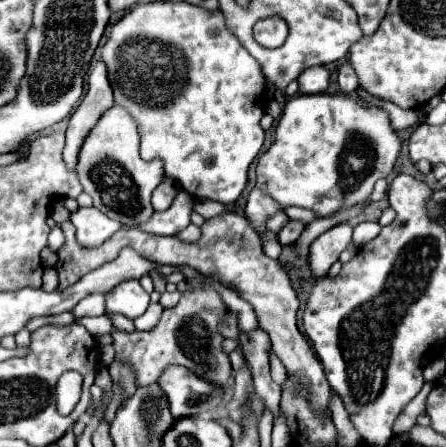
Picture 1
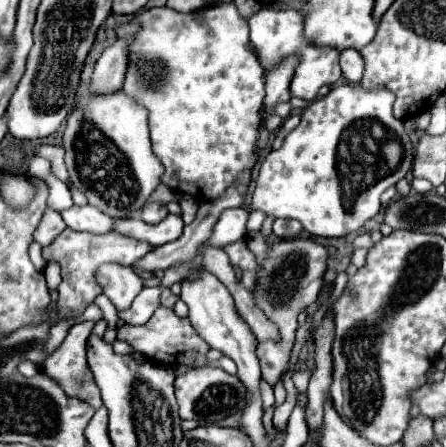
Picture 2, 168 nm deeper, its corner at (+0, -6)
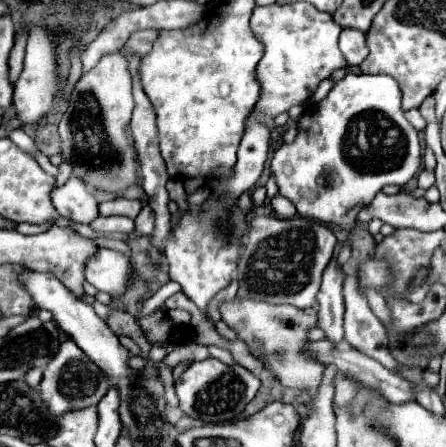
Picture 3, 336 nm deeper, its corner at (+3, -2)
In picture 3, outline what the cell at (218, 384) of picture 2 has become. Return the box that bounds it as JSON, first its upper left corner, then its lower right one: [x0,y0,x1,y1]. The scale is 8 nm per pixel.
[176,358,260,424]

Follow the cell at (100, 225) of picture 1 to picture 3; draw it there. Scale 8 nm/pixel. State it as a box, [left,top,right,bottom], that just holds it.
[52,176,98,224]

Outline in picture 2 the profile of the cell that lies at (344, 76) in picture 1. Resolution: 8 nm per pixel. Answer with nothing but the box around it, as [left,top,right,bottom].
[341,50,363,84]

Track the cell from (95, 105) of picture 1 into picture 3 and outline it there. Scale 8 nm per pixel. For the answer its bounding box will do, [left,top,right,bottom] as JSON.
[122,30,158,58]

